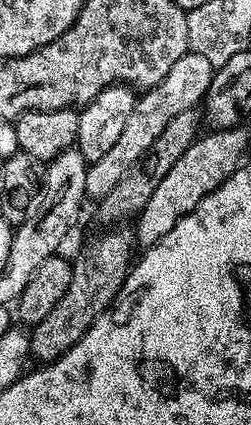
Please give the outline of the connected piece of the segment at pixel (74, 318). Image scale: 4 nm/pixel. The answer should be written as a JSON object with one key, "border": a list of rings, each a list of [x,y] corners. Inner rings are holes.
{"border":[[[114,224],[103,230],[106,231],[96,235],[91,246],[73,255],[72,284],[68,284],[68,292],[64,292],[56,308],[29,331],[30,353],[35,359],[39,358],[39,363],[49,364],[67,354],[84,332],[88,332],[90,325],[112,305],[118,289],[126,282],[132,265],[130,253],[136,249],[135,231],[126,224]]]}

